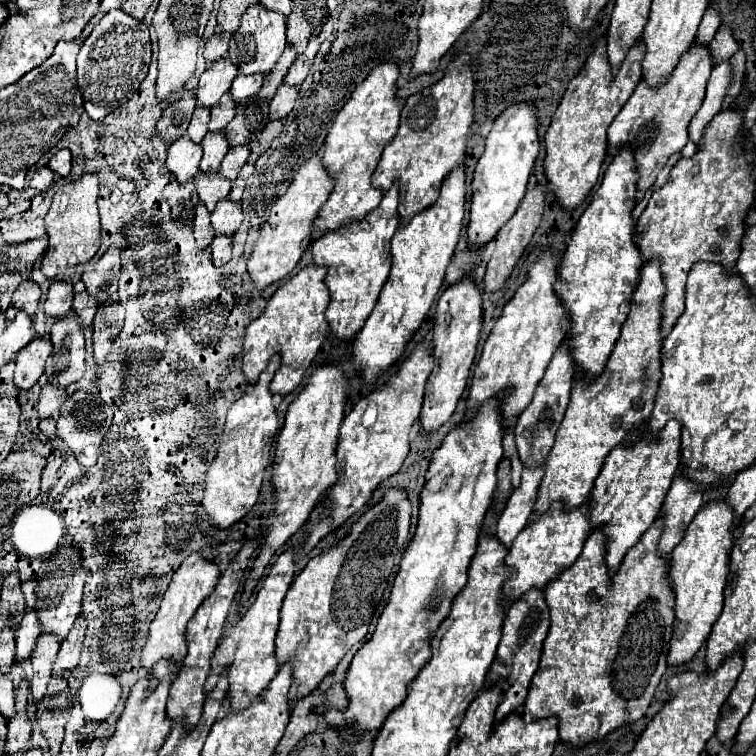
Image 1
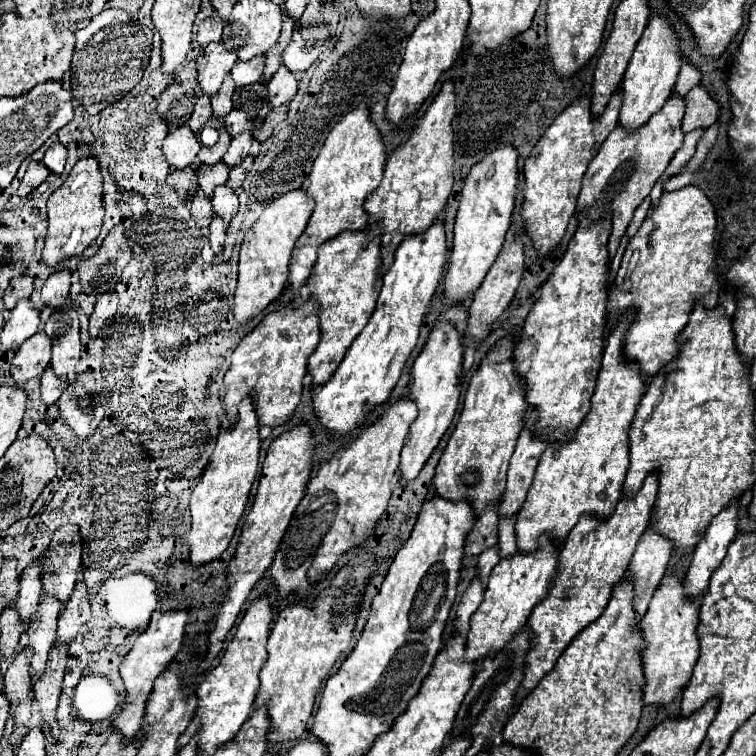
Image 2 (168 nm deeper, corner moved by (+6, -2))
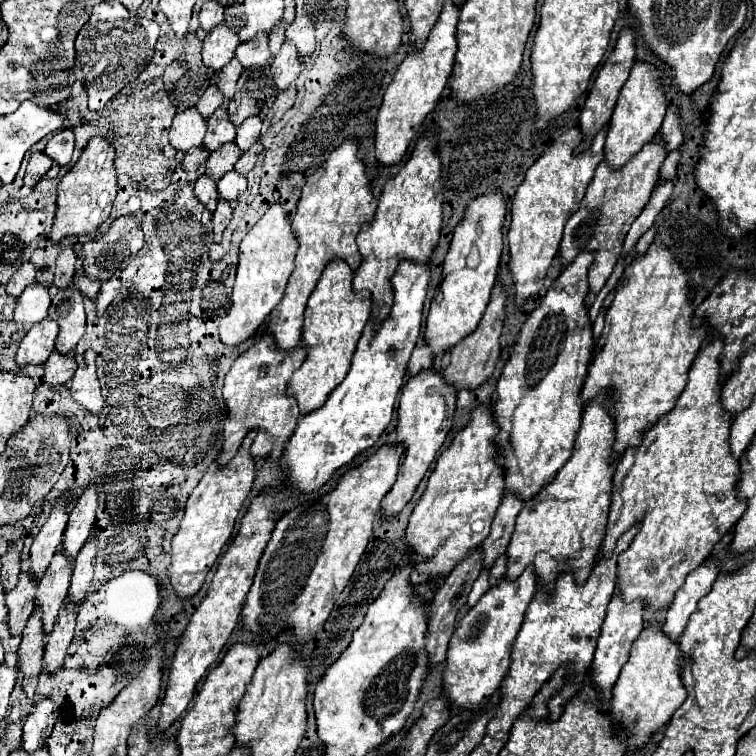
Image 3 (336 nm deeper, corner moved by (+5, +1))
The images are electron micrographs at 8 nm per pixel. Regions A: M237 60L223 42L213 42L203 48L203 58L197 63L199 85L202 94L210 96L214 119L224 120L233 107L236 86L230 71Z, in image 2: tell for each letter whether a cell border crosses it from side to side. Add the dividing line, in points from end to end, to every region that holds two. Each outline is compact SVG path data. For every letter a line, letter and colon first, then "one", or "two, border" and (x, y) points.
A: two, border (229, 74), (222, 80), (218, 89), (209, 95)

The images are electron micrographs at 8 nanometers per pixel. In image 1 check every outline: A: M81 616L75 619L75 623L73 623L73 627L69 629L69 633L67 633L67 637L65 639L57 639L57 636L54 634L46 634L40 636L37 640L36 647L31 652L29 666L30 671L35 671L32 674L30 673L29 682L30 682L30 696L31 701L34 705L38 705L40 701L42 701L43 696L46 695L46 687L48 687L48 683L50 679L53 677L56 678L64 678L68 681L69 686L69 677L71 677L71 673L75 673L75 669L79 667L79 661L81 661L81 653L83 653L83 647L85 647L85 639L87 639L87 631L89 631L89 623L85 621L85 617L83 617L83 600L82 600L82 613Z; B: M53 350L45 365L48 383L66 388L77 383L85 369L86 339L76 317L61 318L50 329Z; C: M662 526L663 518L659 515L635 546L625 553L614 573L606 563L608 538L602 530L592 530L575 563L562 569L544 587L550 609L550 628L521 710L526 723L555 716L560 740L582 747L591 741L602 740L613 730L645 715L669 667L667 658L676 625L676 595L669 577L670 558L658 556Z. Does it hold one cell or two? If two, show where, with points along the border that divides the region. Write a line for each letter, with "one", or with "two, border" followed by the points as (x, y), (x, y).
A: two, border (59, 639), (58, 651), (50, 667), (51, 676)
B: one
C: one

